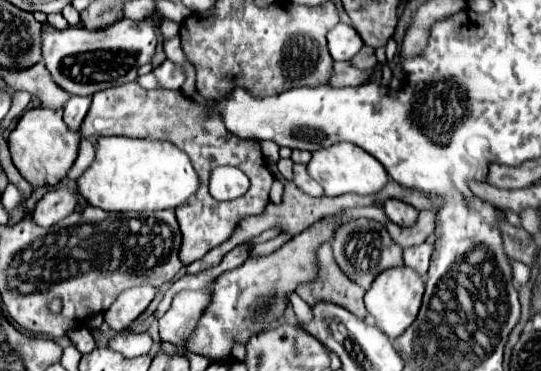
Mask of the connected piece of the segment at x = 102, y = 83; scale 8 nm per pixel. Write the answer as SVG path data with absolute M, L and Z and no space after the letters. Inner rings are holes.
M161 17L155 21L145 19L145 21L131 21L131 19L119 19L103 29L89 31L85 27L67 27L63 31L45 31L45 41L43 41L43 63L47 65L49 73L57 81L57 85L65 87L71 95L93 95L97 91L125 85L137 79L137 69L145 63L151 61L157 45L157 25L161 23Z

